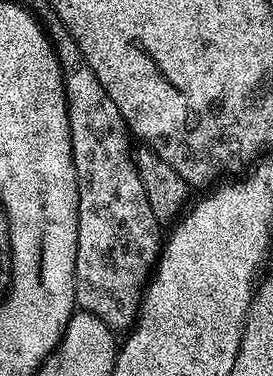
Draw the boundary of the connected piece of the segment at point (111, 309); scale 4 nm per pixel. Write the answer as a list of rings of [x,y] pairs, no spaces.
[[[55,18],[49,20],[46,31],[52,43],[56,45],[56,57],[65,71],[64,89],[68,98],[72,157],[78,182],[76,302],[83,311],[92,312],[98,318],[102,318],[102,322],[106,322],[106,326],[112,329],[113,333],[120,334],[135,325],[140,302],[144,298],[144,289],[162,251],[162,224],[157,220],[154,210],[150,210],[146,190],[142,188],[142,178],[138,178],[133,145],[128,145],[130,132],[114,98],[110,98],[106,90],[102,90],[102,82],[98,82],[94,70],[80,53],[78,42],[74,42],[64,23]]]

